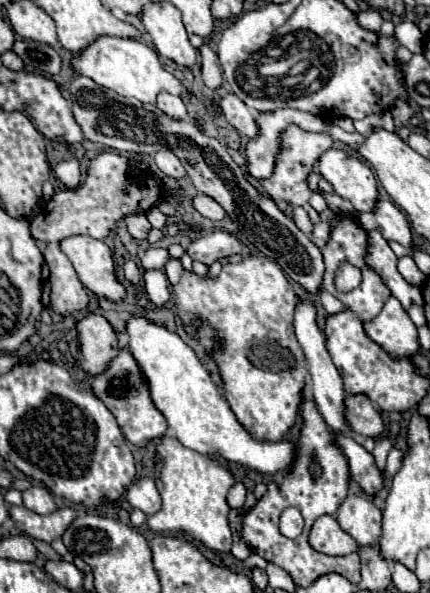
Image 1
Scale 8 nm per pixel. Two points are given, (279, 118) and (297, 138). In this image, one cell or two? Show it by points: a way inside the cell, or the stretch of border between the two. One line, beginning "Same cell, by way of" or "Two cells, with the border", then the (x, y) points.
Two cells, with the border (260, 178), (269, 177), (272, 174), (275, 156), (281, 143), (281, 134), (291, 124), (299, 125), (302, 129), (309, 132), (328, 134), (335, 140)

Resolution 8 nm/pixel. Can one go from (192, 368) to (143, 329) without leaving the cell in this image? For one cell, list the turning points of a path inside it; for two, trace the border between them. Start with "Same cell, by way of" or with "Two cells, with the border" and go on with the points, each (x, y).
Same cell, by way of (169, 343)

